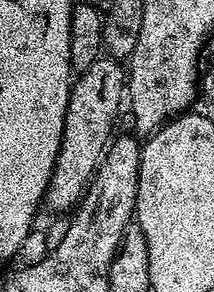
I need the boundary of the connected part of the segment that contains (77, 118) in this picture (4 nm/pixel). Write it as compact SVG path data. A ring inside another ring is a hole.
M112 58L96 60L87 70L72 81L67 102L67 118L63 126L63 138L59 154L55 158L55 170L45 191L44 207L53 212L76 209L85 195L89 181L97 170L110 140L114 139L113 123L117 111L123 108L123 93L127 88L127 72L118 61Z

